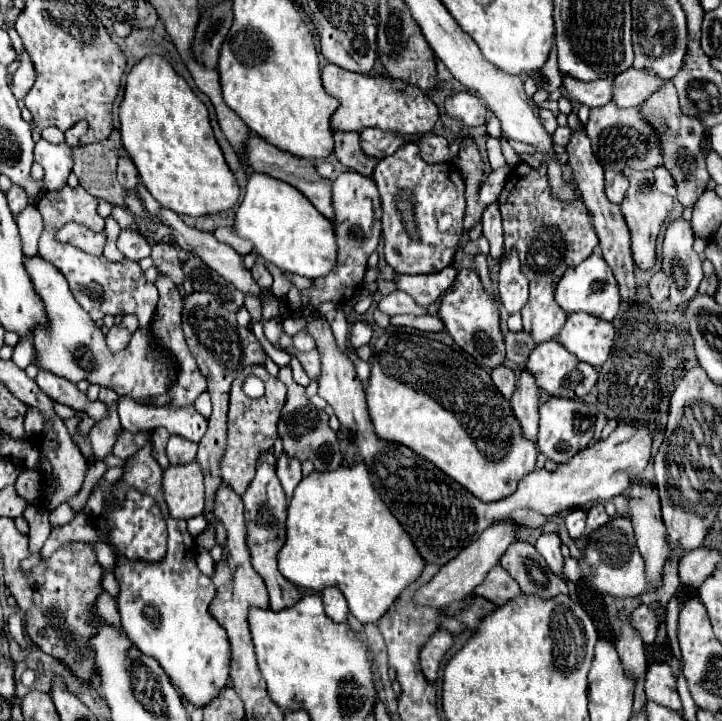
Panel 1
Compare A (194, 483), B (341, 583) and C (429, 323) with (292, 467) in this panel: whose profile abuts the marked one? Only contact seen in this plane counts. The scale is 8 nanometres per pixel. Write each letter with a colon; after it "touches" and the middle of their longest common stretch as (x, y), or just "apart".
A: apart
B: touches (295, 487)
C: apart

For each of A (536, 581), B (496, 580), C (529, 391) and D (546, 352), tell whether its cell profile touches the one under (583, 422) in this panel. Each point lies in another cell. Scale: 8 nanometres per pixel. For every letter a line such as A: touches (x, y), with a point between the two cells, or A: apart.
A: apart
B: apart
C: touches (538, 421)
D: touches (566, 397)

